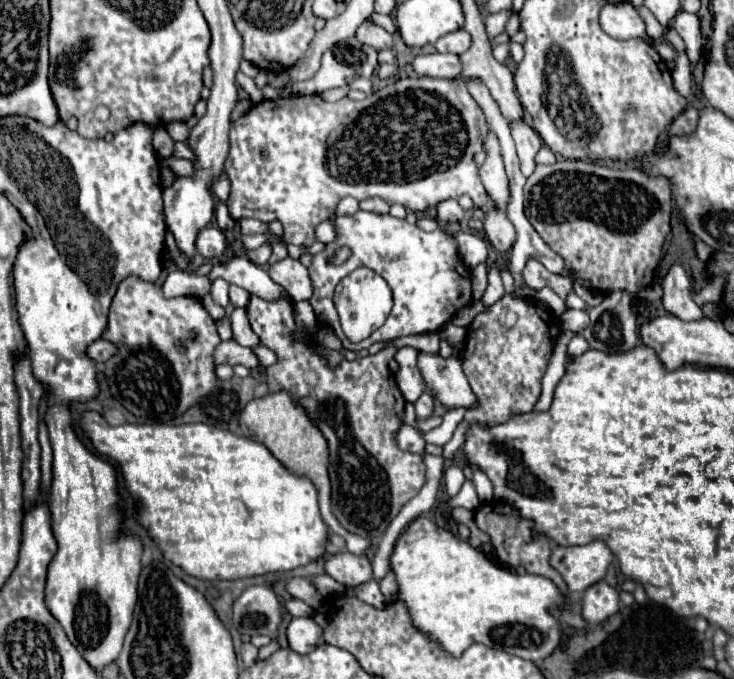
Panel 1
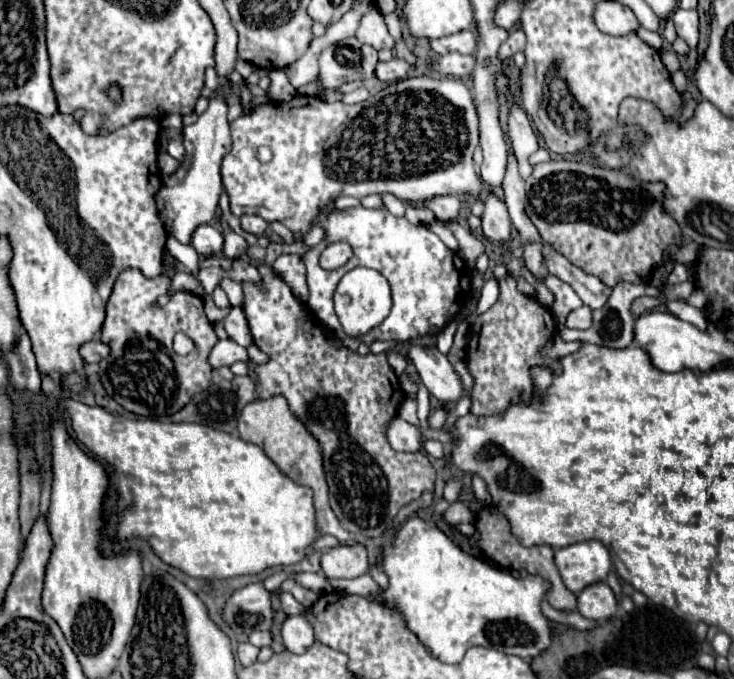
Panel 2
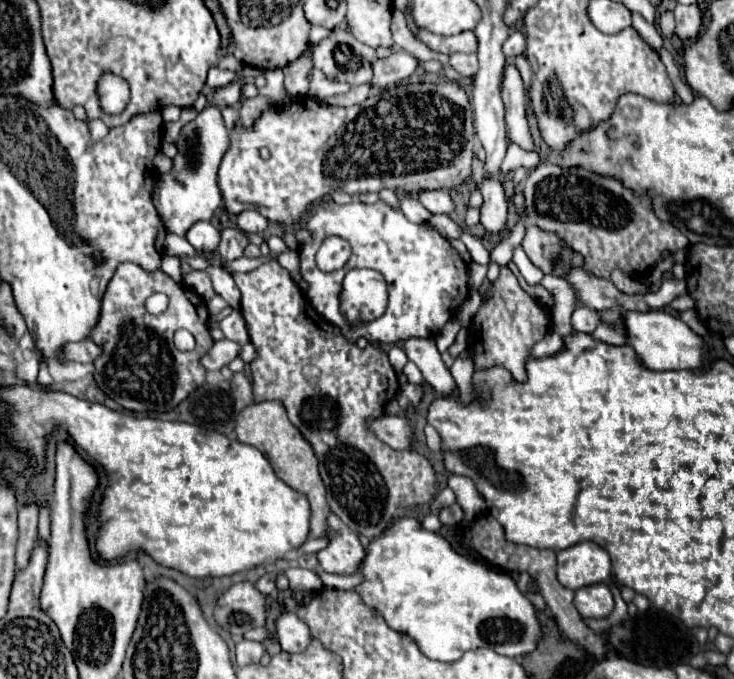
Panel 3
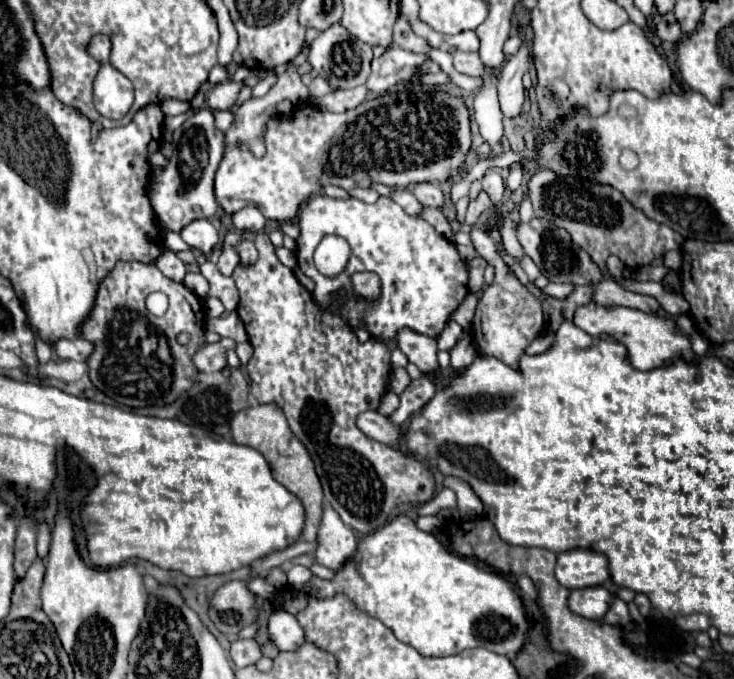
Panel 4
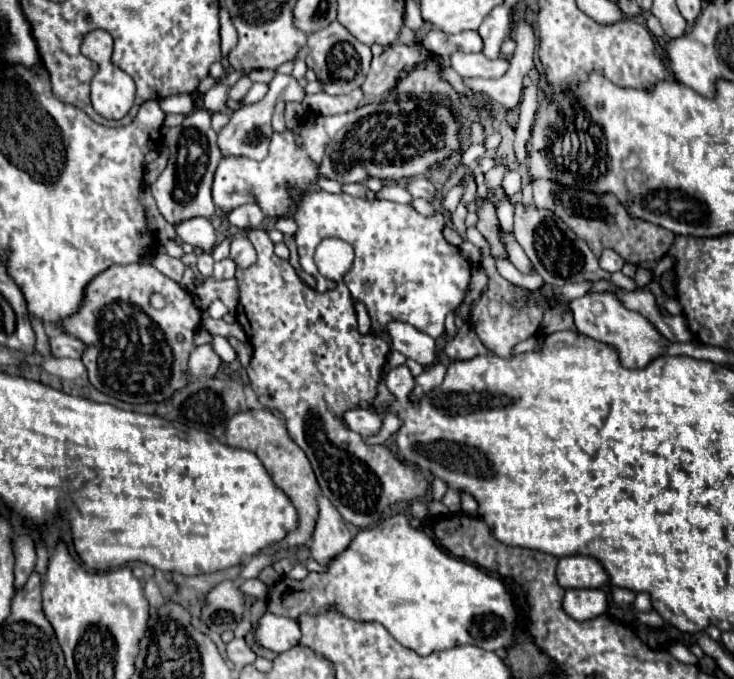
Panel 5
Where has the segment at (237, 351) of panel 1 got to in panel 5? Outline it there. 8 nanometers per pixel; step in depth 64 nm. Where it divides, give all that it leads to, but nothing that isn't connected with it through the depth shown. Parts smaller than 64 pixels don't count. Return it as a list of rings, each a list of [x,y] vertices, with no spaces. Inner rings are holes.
[[[204,344],[194,348],[194,352],[190,354],[188,360],[188,378],[200,378],[200,376],[216,376],[220,370],[222,360],[218,358],[218,354],[214,354],[214,350]]]

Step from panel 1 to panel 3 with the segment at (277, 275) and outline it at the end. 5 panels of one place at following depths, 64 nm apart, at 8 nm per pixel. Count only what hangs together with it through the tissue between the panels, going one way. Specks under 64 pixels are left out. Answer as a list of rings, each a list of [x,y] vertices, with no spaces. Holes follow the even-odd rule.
[[[286,250],[286,252],[282,252],[282,254],[278,256],[278,262],[280,262],[280,266],[284,266],[284,268],[292,274],[292,278],[294,278],[296,282],[300,280],[300,260],[298,260],[298,252]]]

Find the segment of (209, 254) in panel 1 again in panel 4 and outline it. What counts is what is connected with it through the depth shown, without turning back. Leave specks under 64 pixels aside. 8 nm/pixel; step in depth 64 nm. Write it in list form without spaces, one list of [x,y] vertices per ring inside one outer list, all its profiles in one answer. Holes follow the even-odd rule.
[[[204,218],[194,220],[188,226],[184,226],[182,232],[180,232],[180,236],[182,236],[182,240],[188,246],[200,250],[202,254],[210,254],[214,250],[214,246],[218,244],[218,232],[216,232],[216,228],[208,220],[204,220]]]

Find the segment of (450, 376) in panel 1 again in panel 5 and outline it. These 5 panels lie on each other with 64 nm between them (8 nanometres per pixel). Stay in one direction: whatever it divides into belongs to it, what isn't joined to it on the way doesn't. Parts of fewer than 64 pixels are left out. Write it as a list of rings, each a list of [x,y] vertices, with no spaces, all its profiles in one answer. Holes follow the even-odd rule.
[[[390,322],[386,326],[386,332],[390,336],[390,348],[392,350],[398,350],[402,352],[404,356],[420,362],[422,366],[428,366],[436,360],[436,350],[434,350],[434,340],[412,328],[410,324],[404,324],[404,322]]]

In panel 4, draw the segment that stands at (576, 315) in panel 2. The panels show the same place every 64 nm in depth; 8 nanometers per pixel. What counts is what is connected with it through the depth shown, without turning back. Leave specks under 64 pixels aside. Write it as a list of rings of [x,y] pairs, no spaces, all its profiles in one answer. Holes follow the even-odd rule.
[[[588,302],[580,306],[574,313],[574,324],[590,336],[610,336],[626,346],[630,364],[638,370],[652,370],[664,366],[674,360],[674,356],[682,356],[686,360],[694,360],[694,352],[690,348],[690,340],[686,336],[676,334],[674,320],[658,314],[644,314],[640,310],[624,308],[624,306],[600,306],[596,302]]]

